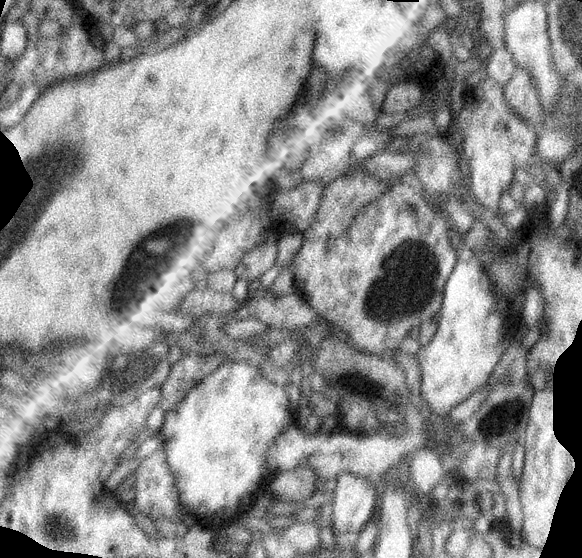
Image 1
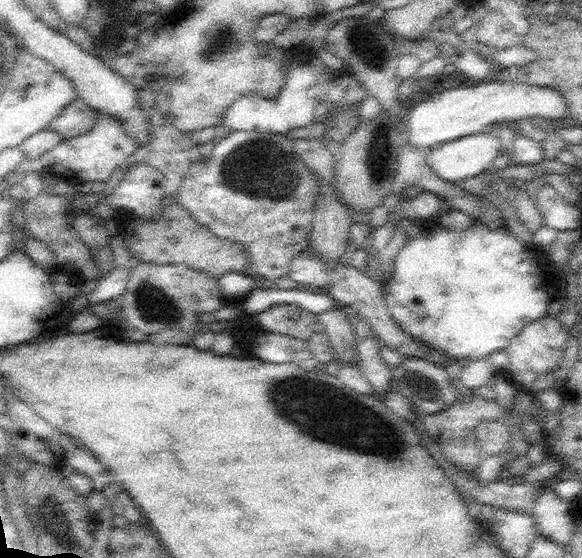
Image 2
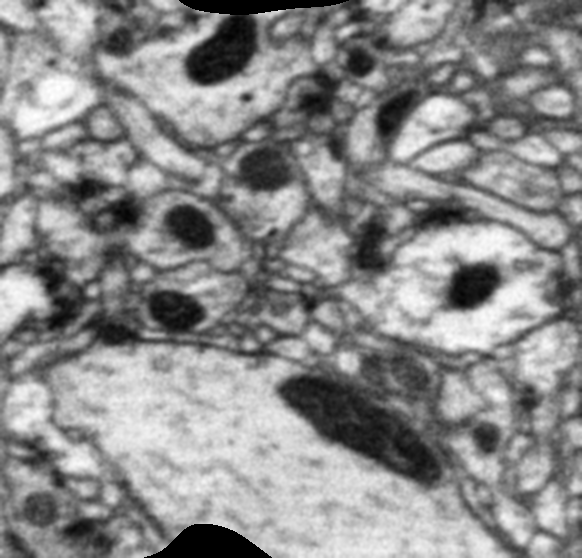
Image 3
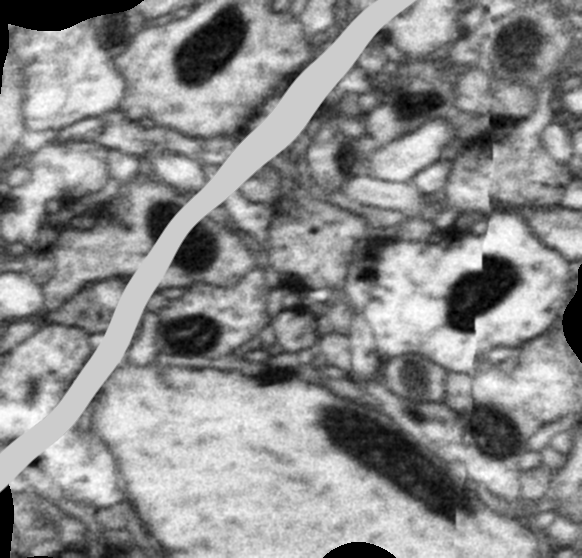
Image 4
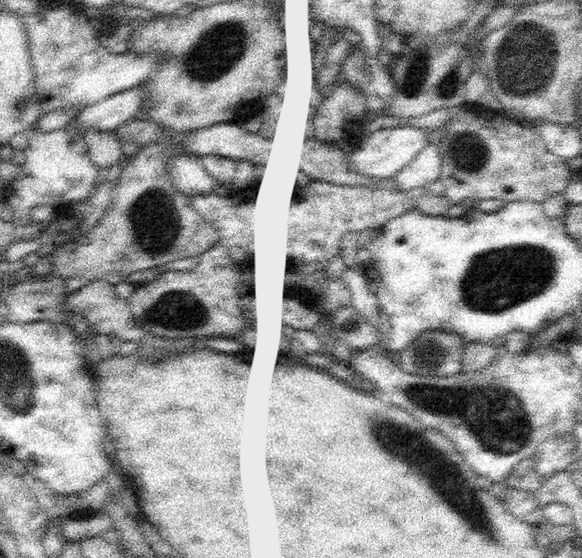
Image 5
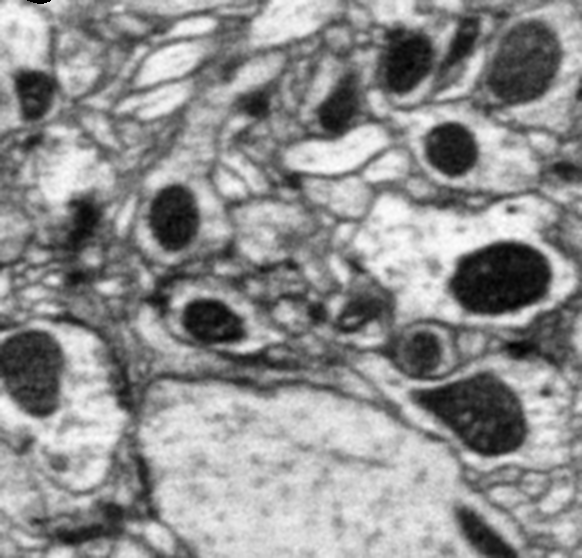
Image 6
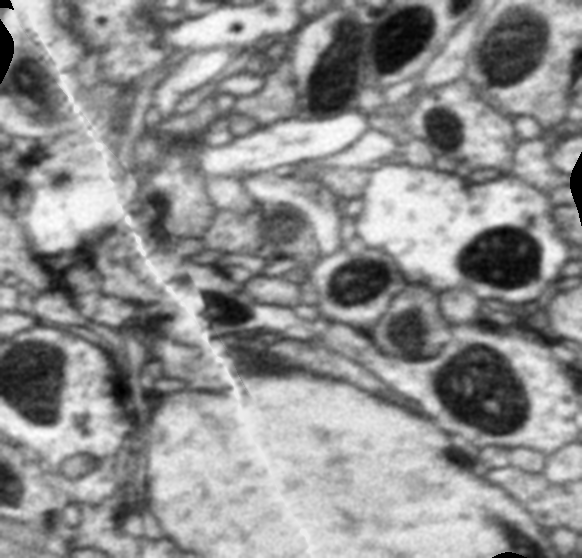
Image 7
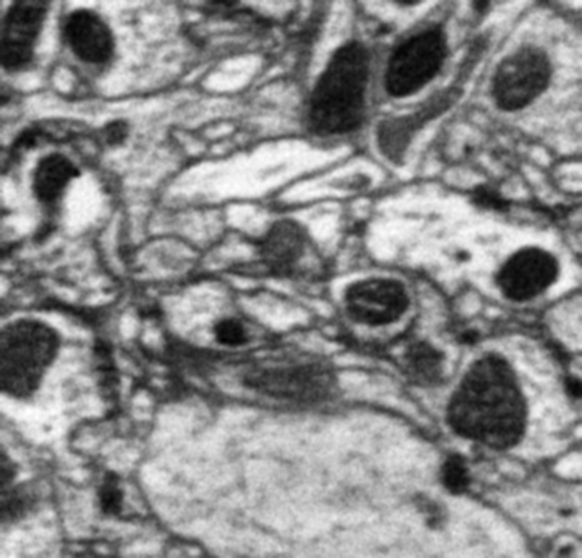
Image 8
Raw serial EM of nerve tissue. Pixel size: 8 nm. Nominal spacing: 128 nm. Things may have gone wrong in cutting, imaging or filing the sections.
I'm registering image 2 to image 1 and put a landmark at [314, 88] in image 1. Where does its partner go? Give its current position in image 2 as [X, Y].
[98, 317]

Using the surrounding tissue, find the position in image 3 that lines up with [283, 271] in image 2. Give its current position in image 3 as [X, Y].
[287, 266]

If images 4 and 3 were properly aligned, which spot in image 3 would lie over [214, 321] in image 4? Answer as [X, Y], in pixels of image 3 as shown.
[210, 301]

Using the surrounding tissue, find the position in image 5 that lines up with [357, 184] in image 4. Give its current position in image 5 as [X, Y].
[361, 172]

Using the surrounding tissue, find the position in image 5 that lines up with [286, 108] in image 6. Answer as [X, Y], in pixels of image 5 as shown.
[275, 107]

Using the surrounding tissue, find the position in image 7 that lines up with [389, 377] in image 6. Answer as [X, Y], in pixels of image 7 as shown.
[367, 356]

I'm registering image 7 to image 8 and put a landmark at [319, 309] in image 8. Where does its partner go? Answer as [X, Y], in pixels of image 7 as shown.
[309, 287]

